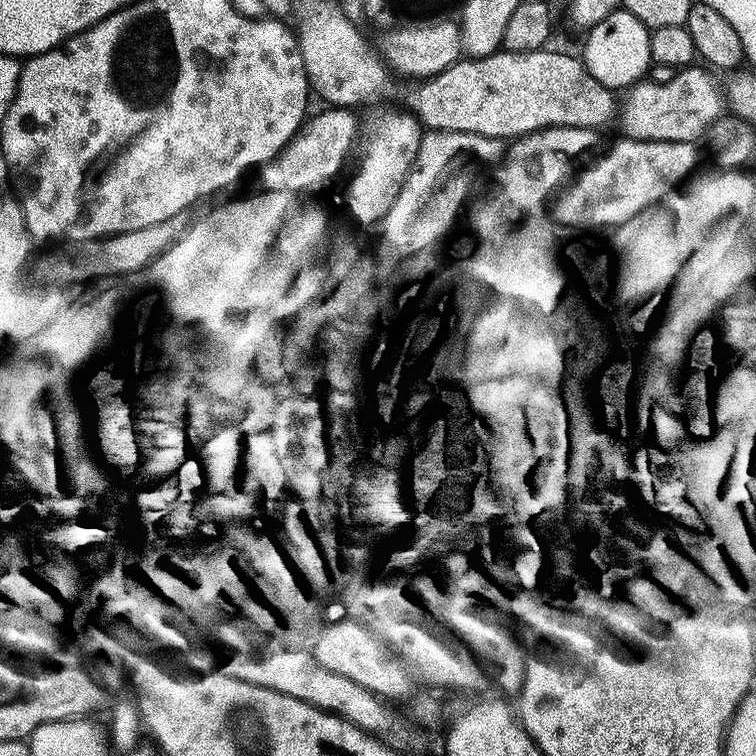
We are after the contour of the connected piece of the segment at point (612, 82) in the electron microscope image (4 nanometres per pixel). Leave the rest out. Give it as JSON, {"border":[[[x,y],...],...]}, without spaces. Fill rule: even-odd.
{"border":[[[617,10],[606,14],[598,26],[587,29],[584,40],[582,59],[588,72],[602,86],[613,90],[627,90],[634,84],[639,84],[648,74],[649,65],[652,64],[650,54],[650,30],[634,14]]]}

